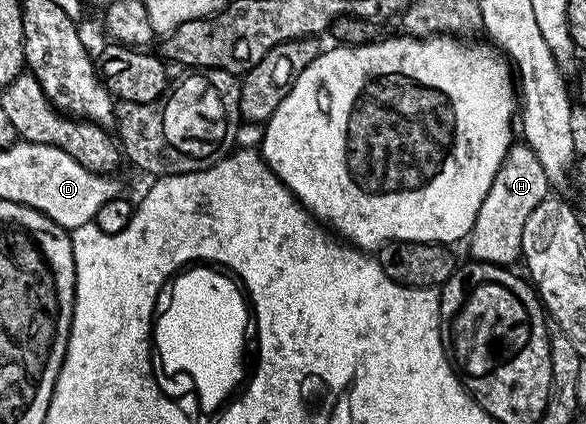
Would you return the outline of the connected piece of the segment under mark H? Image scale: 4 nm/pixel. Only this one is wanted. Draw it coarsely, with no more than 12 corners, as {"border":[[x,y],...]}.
{"border":[[526,143],[508,154],[476,214],[479,264],[513,265],[528,214],[551,195]]}

